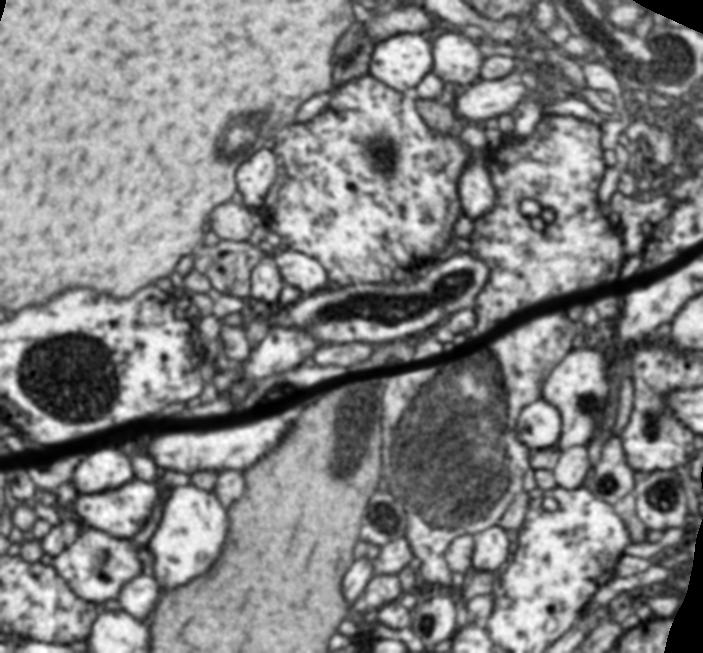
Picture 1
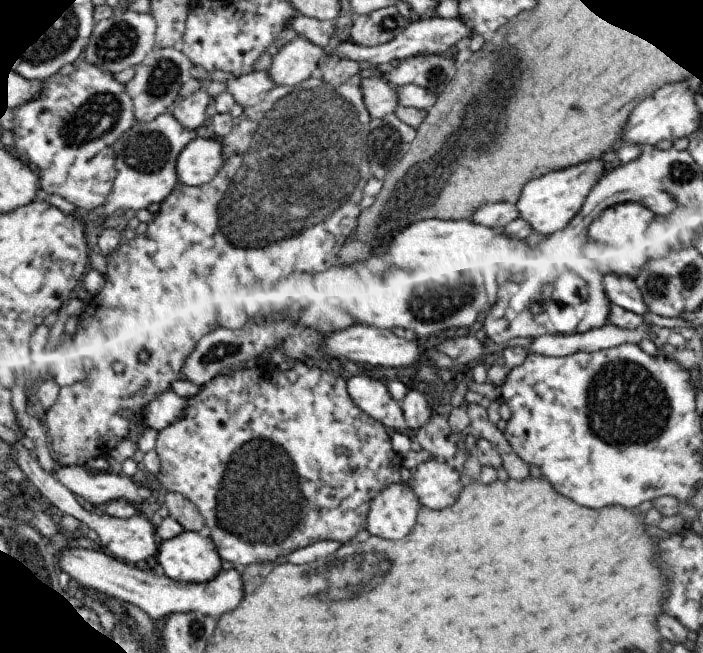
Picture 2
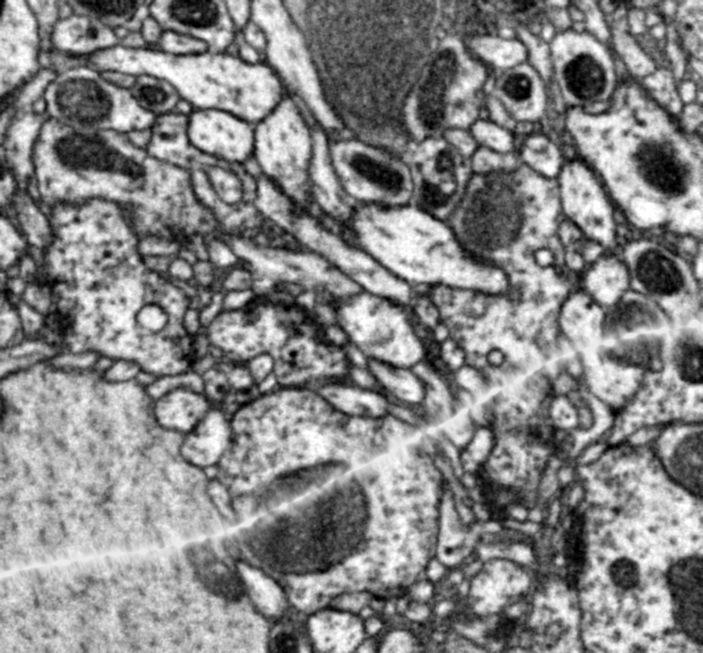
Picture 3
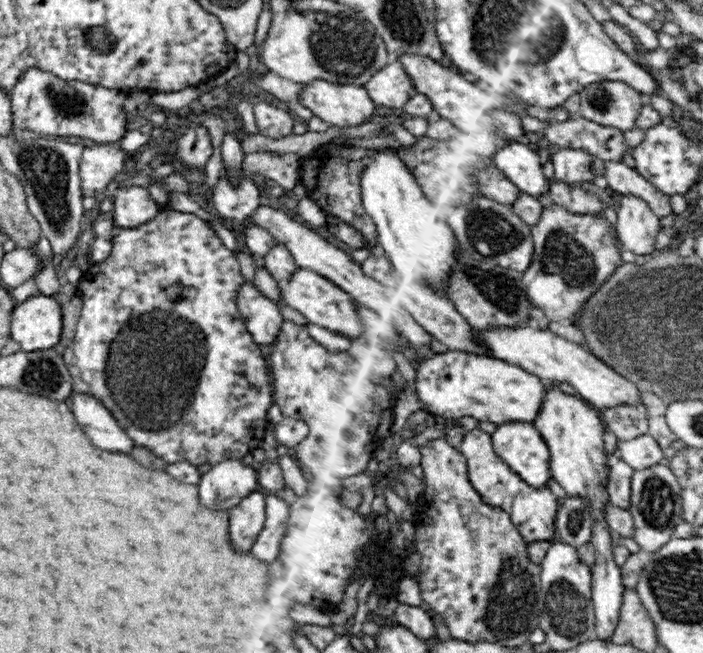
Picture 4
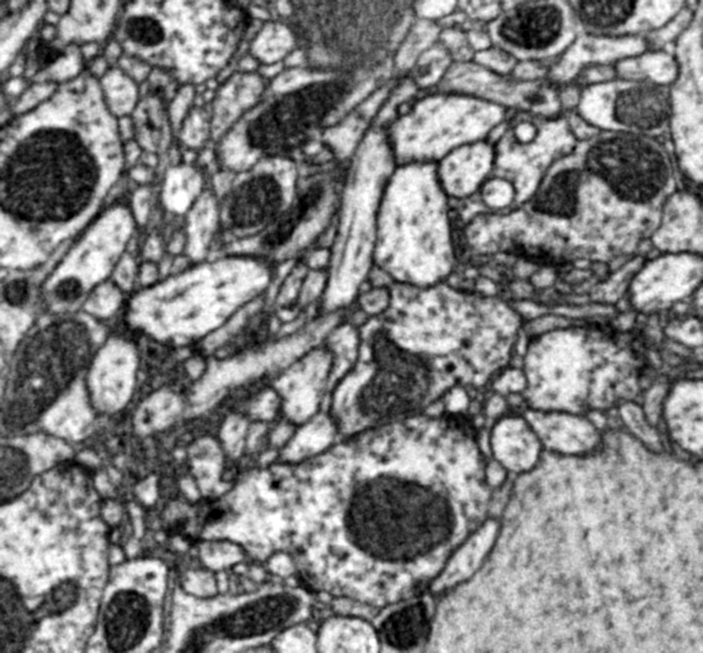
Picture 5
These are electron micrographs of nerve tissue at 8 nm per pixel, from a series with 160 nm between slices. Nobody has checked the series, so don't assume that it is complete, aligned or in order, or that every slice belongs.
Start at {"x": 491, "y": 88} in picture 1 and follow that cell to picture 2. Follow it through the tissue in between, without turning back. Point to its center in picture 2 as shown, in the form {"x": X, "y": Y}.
{"x": 96, "y": 488}

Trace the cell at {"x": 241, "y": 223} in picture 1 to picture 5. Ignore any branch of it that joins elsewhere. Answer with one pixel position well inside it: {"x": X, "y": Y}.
{"x": 564, "y": 434}

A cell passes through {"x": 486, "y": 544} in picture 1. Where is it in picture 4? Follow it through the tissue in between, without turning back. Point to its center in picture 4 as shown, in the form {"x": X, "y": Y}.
{"x": 453, "y": 99}

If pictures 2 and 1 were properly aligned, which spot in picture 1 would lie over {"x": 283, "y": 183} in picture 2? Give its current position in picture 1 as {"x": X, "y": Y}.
{"x": 460, "y": 432}

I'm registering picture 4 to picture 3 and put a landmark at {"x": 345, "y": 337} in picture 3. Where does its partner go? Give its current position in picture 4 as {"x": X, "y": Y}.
{"x": 336, "y": 345}

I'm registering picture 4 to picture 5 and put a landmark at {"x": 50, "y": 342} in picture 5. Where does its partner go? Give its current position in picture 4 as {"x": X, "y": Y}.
{"x": 344, "y": 31}

